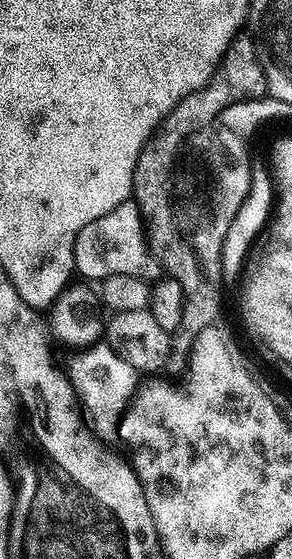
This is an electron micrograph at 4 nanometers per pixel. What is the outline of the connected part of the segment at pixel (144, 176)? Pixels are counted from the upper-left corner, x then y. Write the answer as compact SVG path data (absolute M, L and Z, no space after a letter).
M241 32L236 35L236 39L232 41L232 45L224 54L224 58L220 61L220 66L214 72L214 76L204 87L198 92L194 92L190 96L186 96L179 104L177 104L171 112L164 117L160 127L154 131L148 143L142 148L142 152L138 156L138 164L134 168L134 180L132 181L131 201L138 204L140 215L144 217L144 232L148 235L148 247L152 255L159 260L163 273L178 280L178 284L182 284L182 292L184 293L184 303L182 304L182 324L177 328L175 334L172 335L172 347L170 348L170 356L168 357L167 373L183 375L188 369L188 357L192 352L192 345L198 336L198 332L202 332L202 328L213 325L217 321L216 318L220 314L220 298L216 295L217 287L208 282L204 275L200 261L196 257L196 252L192 248L191 242L176 227L176 214L172 211L172 169L176 166L176 157L180 154L180 149L184 146L184 141L191 134L199 135L201 132L208 130L215 118L235 102L250 101L256 98L263 98L268 94L268 85L266 84L266 76L264 69L260 63L256 52L256 40L251 33Z

